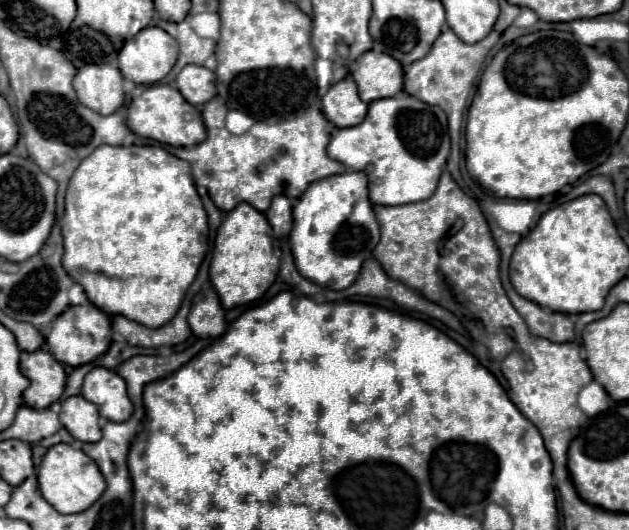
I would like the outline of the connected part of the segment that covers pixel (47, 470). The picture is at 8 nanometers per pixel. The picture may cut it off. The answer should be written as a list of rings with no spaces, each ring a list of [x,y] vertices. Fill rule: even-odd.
[[[55,444],[43,456],[39,474],[39,490],[43,498],[61,514],[77,514],[87,510],[105,490],[105,480],[97,468],[97,464],[81,450],[69,444]]]

